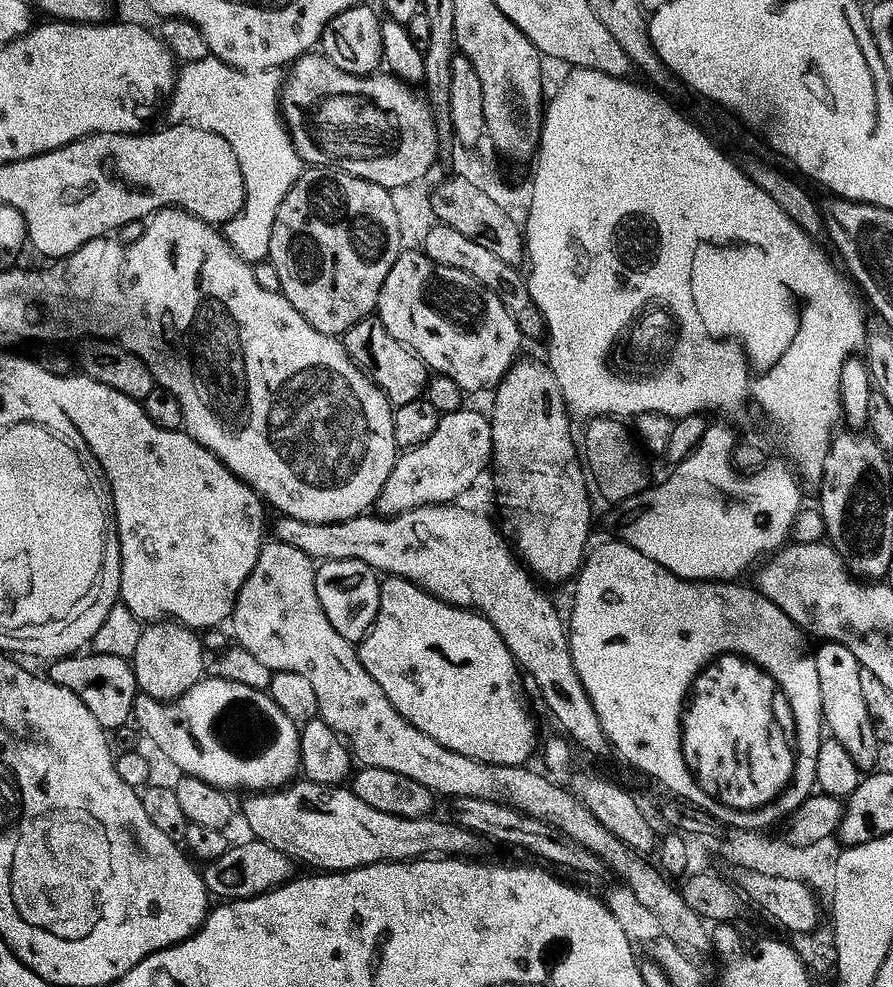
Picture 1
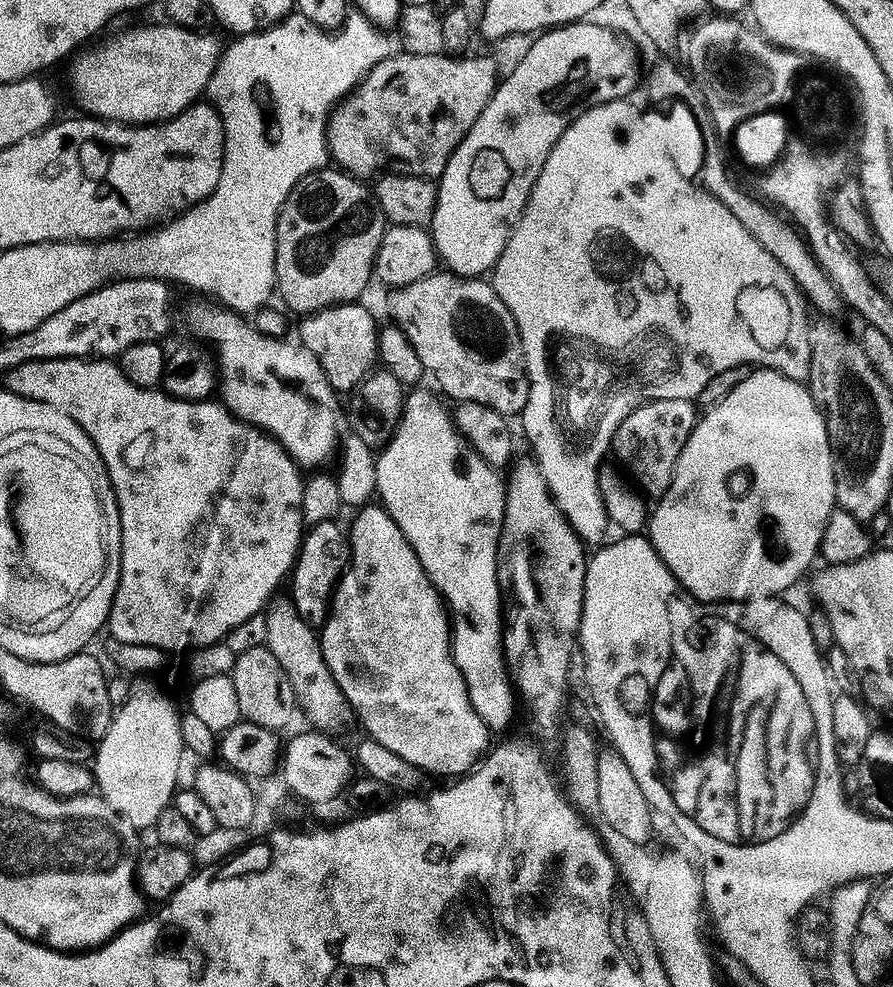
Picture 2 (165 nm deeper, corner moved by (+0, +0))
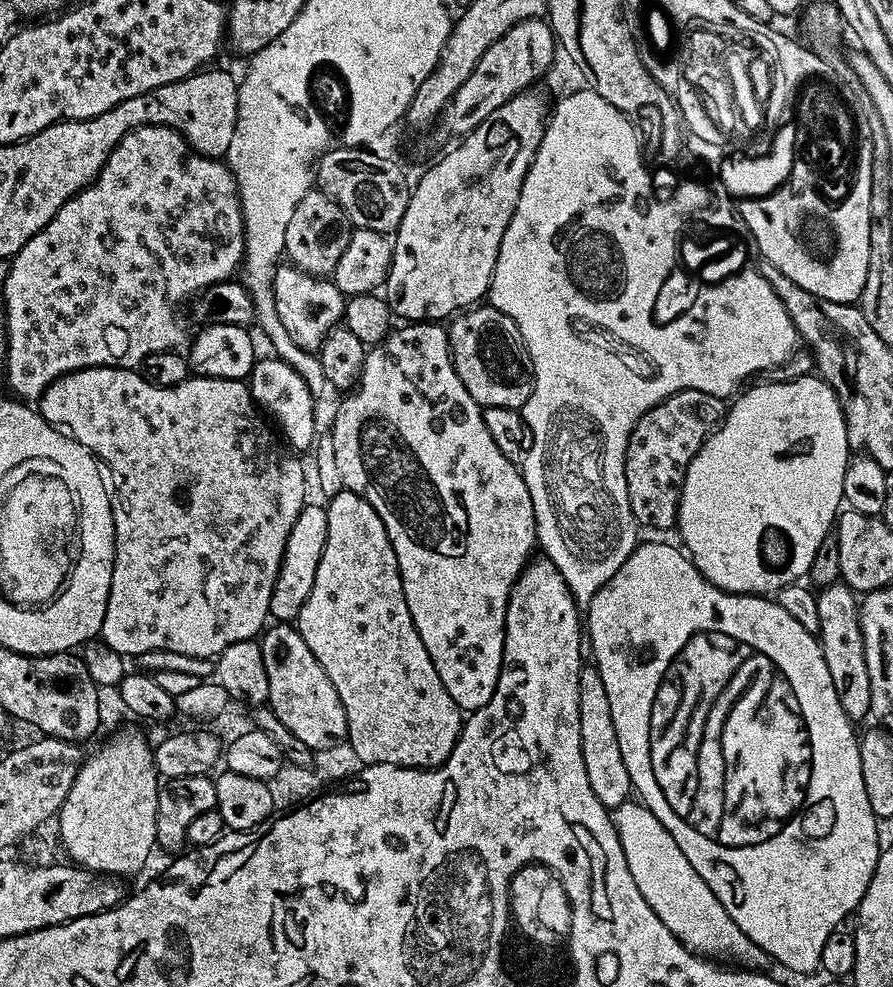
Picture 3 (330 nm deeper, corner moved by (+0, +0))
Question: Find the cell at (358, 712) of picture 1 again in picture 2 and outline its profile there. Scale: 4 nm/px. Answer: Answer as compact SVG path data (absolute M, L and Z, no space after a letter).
M277 599L266 612L266 617L268 616L266 646L274 654L274 658L282 662L282 670L286 670L290 686L294 686L299 711L312 723L309 725L317 732L336 734L339 728L346 727L352 718L354 720L352 705L340 689L330 666L326 664L317 629L301 618L291 599L279 600Z

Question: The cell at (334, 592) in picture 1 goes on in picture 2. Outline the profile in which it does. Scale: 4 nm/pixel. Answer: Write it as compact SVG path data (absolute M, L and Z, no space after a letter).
M335 519L311 527L304 537L304 544L300 548L300 557L296 559L296 566L292 569L290 599L298 614L313 628L323 629L328 620L330 601L336 590L336 585L348 571L352 562L352 545L347 531L338 526Z

